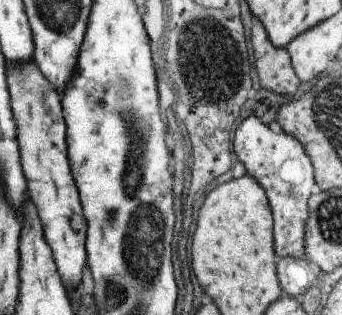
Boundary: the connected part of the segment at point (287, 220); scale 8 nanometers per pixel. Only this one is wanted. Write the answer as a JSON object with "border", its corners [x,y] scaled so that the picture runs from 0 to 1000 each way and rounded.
{"border":[[[746,368],[722,371],[693,397],[681,416],[681,483],[693,508],[711,521],[716,549],[751,575],[751,587],[775,610],[781,644],[795,683],[795,771],[810,819],[848,816],[889,822],[892,695],[904,689],[898,632],[909,625],[909,587],[915,587],[915,537],[904,517],[901,492],[868,441],[836,422],[798,422],[787,400],[769,397]]]}

